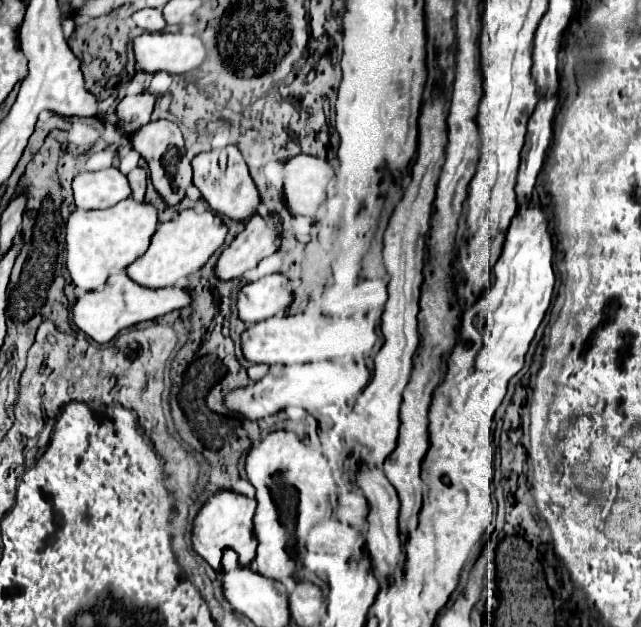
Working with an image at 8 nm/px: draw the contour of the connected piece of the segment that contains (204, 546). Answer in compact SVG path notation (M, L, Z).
M220 492L214 494L198 512L194 520L194 530L192 530L192 546L194 550L216 570L222 572L222 552L226 548L232 548L238 554L240 566L250 566L250 562L256 558L256 534L254 534L254 518L256 514L256 500L240 496L236 492Z

